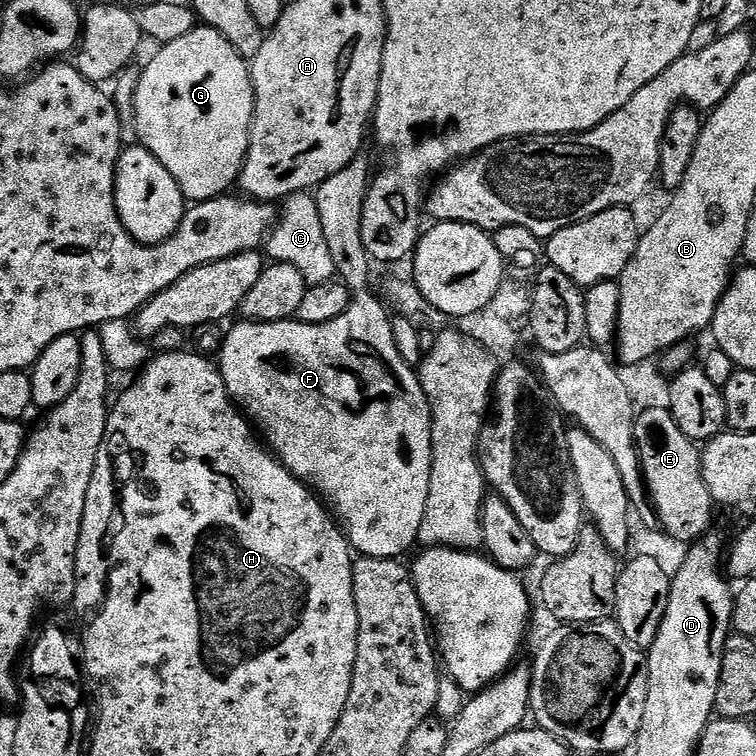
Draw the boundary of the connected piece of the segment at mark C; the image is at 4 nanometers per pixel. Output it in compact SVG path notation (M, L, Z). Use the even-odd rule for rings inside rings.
M296 192L283 201L282 207L279 218L266 241L267 257L275 263L282 262L296 266L309 285L331 281L335 277L336 266L320 221L315 197L308 192Z

